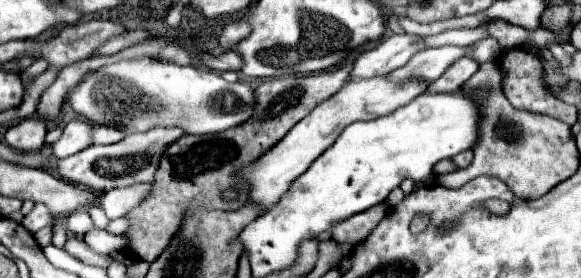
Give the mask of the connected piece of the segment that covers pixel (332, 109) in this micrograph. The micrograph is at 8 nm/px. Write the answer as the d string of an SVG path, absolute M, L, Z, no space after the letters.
M391 74L375 76L373 80L349 80L337 94L321 102L307 118L295 124L295 128L291 128L291 132L283 140L279 140L279 144L275 144L269 152L265 152L259 160L255 160L255 164L243 170L243 178L251 186L249 202L261 204L263 208L271 208L279 200L279 196L287 192L291 180L299 178L311 166L311 162L339 138L339 132L343 132L347 124L387 116L393 110L401 108L403 104L409 104L413 98L427 92L429 86L431 82L417 78L391 80Z

